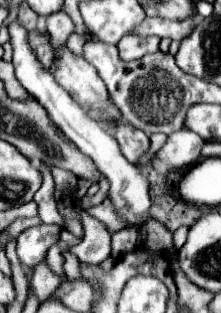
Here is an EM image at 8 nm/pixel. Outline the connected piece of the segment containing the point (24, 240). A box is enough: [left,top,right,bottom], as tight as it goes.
[18,224,62,268]

